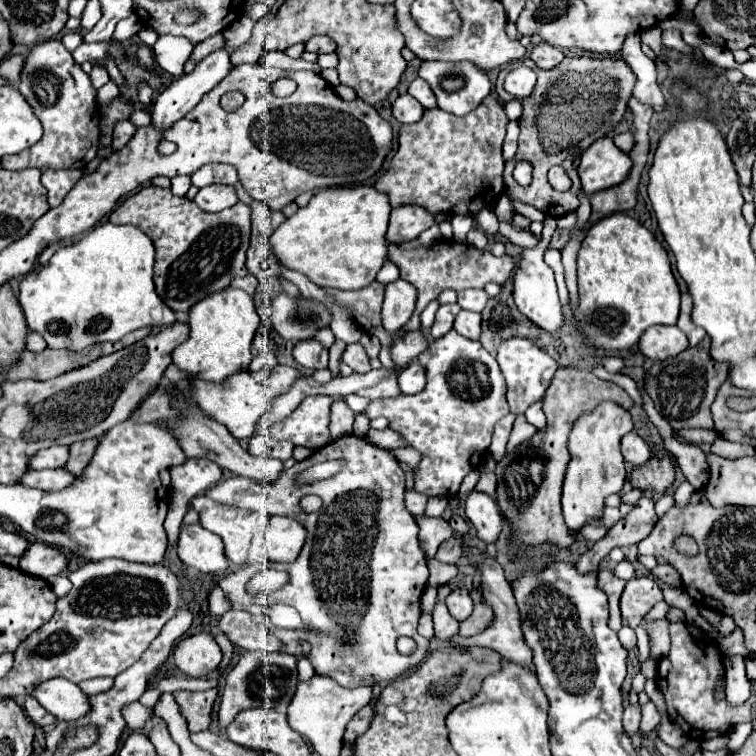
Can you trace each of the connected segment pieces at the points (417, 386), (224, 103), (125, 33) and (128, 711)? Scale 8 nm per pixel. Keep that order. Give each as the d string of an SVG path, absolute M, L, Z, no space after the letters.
M413 362L409 368L405 368L405 370L399 374L397 380L399 380L401 394L407 394L407 396L419 394L419 392L425 388L425 372L423 372L423 368L419 366L419 362Z
M229 92L229 94L225 94L225 96L221 98L221 108L227 110L227 112L233 112L235 108L241 108L243 100L245 100L245 98L243 98L239 92Z
M133 14L130 17L119 21L116 25L115 32L113 33L113 40L124 42L136 35L143 26L143 23L139 21L139 17L136 17L138 16Z
M139 701L132 702L123 708L123 717L127 722L127 727L129 732L137 732L140 733L139 730L143 730L141 724L138 724L136 727L137 722L142 722L142 719L145 719L143 723L147 720L147 718L151 718L152 711L148 708L144 707Z

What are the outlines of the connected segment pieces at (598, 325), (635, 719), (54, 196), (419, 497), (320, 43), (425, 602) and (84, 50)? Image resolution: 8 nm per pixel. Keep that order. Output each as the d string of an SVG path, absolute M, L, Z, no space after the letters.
M619 212L593 224L577 254L581 330L603 350L627 350L645 328L675 324L679 316L679 286L671 272L667 250L635 218Z
M627 704L625 706L625 716L623 716L623 726L625 732L631 736L639 730L639 722L641 722L641 706L639 704Z
M45 170L41 176L41 184L47 188L49 206L51 208L59 206L61 196L65 196L81 176L83 176L81 170Z
M407 490L407 492L405 492L405 506L407 506L407 510L409 510L413 516L421 516L421 514L423 514L425 502L427 502L427 496L425 496L425 494L419 494L419 492L415 492L415 490Z
M313 36L313 38L309 38L305 42L305 50L307 52L315 52L315 54L333 52L335 50L335 42L329 36Z
M425 587L421 596L421 610L423 612L429 612L429 610L433 610L433 606L435 606L435 602L437 601L437 589L434 587Z
M101 42L101 44L81 44L75 52L73 58L77 64L83 64L85 60L95 60L95 58L103 58L107 54L109 42Z

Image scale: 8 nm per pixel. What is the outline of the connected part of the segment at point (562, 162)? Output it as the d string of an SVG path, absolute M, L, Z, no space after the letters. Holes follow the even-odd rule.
M523 58L513 64L507 64L501 68L495 90L503 102L509 100L509 94L503 90L503 78L507 72L519 68L519 64L531 68L537 72L537 84L533 88L533 94L523 102L525 112L519 120L521 134L519 134L519 148L517 154L511 162L505 164L503 180L505 180L505 192L513 198L519 198L537 210L541 210L545 216L559 218L569 212L575 212L579 208L579 176L577 168L573 166L577 154L585 148L589 148L595 140L601 136L609 136L617 132L617 126L621 124L625 112L627 112L627 102L633 94L633 82L635 74L629 70L625 60L613 60L613 58L563 58L563 62L551 70L541 70L535 66L533 60ZM527 160L533 166L533 182L523 188L513 180L513 168L517 162ZM551 166L563 166L573 180L573 186L567 192L555 192L549 182L547 182L547 170Z

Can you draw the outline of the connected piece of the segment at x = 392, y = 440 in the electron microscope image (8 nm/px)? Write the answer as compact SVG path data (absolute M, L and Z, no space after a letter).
M391 428L387 430L369 430L367 432L367 442L377 444L381 448L397 448L397 446L407 446L407 442Z

